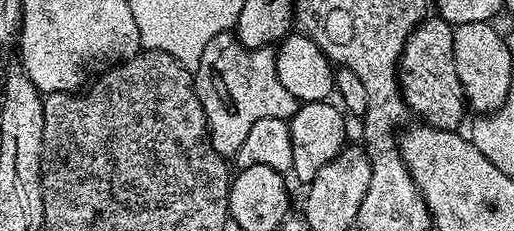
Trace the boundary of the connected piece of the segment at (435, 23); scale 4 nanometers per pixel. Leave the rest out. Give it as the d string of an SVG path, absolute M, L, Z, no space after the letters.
M428 17L411 32L399 58L399 92L407 103L408 112L420 115L428 127L442 131L459 131L463 118L469 115L467 95L457 77L453 53L455 28L444 19Z

